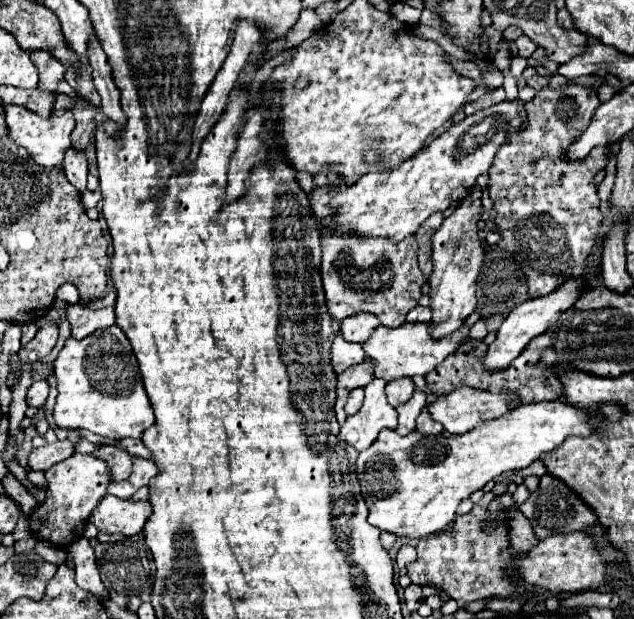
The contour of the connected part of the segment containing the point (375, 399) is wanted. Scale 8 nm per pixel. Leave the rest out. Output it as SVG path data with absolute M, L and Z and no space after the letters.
M373 378L365 390L365 402L355 416L347 416L339 440L355 446L359 452L369 448L383 428L397 428L397 412L385 398L387 380Z

